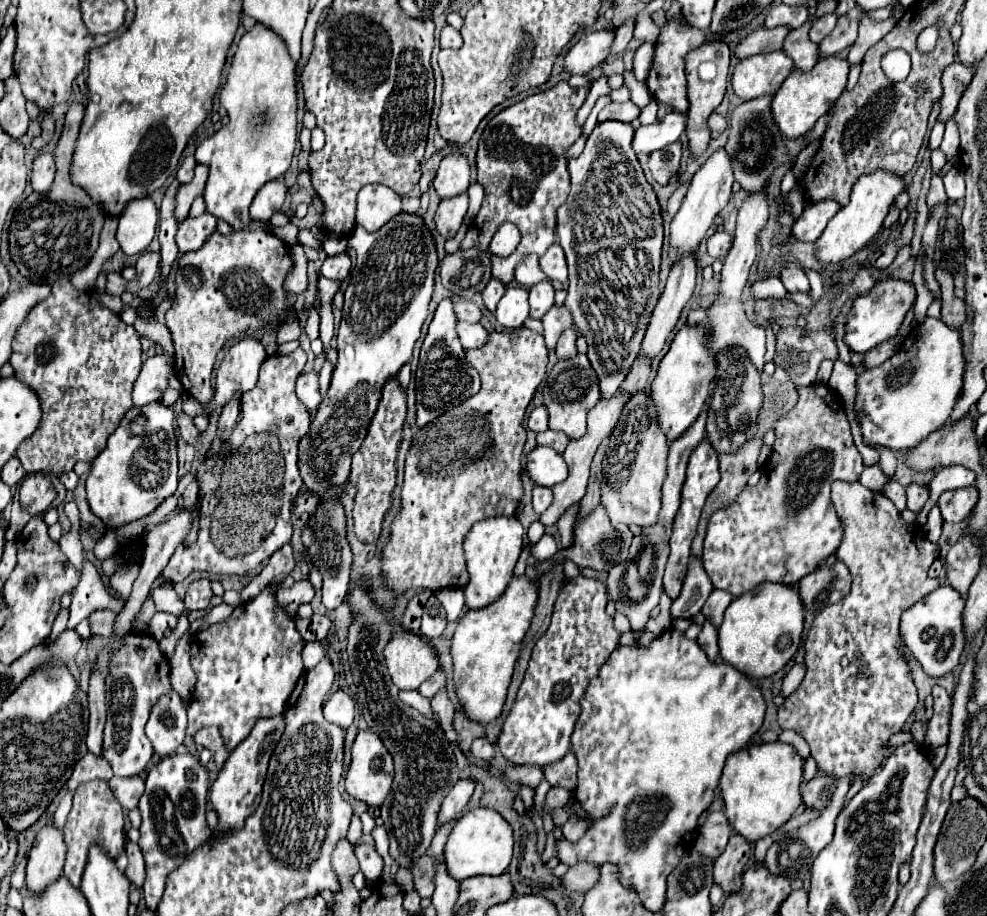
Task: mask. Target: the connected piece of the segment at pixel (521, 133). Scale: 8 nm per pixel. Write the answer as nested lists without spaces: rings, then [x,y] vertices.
[[[558,82],[550,90],[528,96],[496,114],[480,136],[476,168],[478,182],[484,188],[484,202],[460,248],[478,248],[488,252],[490,238],[498,226],[506,220],[514,222],[522,232],[518,248],[508,258],[490,254],[492,276],[502,284],[510,284],[514,280],[514,268],[526,254],[544,254],[544,250],[556,240],[556,210],[564,204],[570,190],[564,152],[580,138],[576,112],[584,104],[586,94],[586,90],[572,90],[568,82]]]

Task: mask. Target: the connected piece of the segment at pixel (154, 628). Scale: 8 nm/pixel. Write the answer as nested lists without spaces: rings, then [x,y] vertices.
[[[156,612],[152,622],[150,622],[150,634],[156,638],[156,640],[162,640],[162,634],[168,630],[168,628],[176,628],[178,624],[178,616],[174,614],[166,614],[166,612]]]

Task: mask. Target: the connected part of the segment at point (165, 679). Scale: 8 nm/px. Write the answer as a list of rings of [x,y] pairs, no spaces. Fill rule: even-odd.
[[[128,634],[122,648],[112,656],[106,694],[108,720],[104,728],[102,756],[110,762],[114,776],[138,776],[148,766],[152,758],[152,744],[144,734],[144,726],[148,722],[150,708],[164,690],[170,690],[170,664],[166,656],[162,658],[158,642],[148,634]]]

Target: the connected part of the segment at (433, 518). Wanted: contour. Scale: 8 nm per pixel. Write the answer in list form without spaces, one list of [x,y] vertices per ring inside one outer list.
[[[526,328],[490,332],[482,348],[466,350],[466,360],[472,364],[482,380],[478,394],[462,402],[458,408],[432,420],[428,426],[420,428],[406,456],[406,474],[400,492],[400,510],[392,522],[390,538],[382,548],[382,582],[384,588],[402,596],[410,588],[418,590],[442,590],[460,588],[468,582],[462,542],[464,532],[472,528],[474,522],[488,516],[512,516],[522,498],[522,450],[526,442],[526,430],[522,428],[522,418],[526,406],[530,404],[536,388],[540,386],[546,364],[548,350],[542,334]]]

